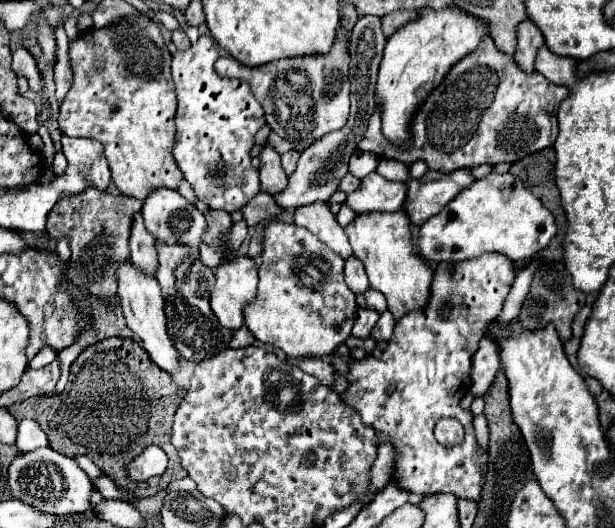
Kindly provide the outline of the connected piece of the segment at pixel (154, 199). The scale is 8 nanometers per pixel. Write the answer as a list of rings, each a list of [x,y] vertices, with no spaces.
[[[156,189],[156,191],[152,191],[144,201],[142,217],[144,217],[144,225],[146,225],[148,233],[156,241],[164,241],[168,245],[182,243],[182,245],[200,247],[202,245],[202,235],[208,231],[204,215],[194,205],[190,205],[178,191],[172,191],[172,189]]]

